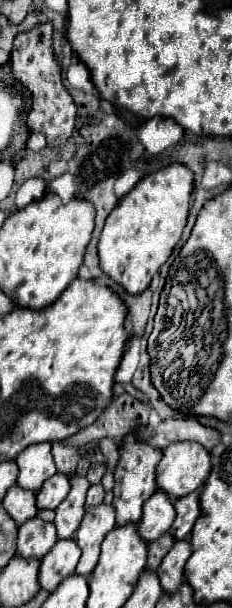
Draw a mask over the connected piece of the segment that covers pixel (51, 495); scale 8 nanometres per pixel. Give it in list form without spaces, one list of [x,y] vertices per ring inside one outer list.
[[[56,473],[40,487],[40,491],[36,495],[36,503],[38,503],[38,507],[54,509],[66,499],[68,493],[70,493],[70,477]]]

